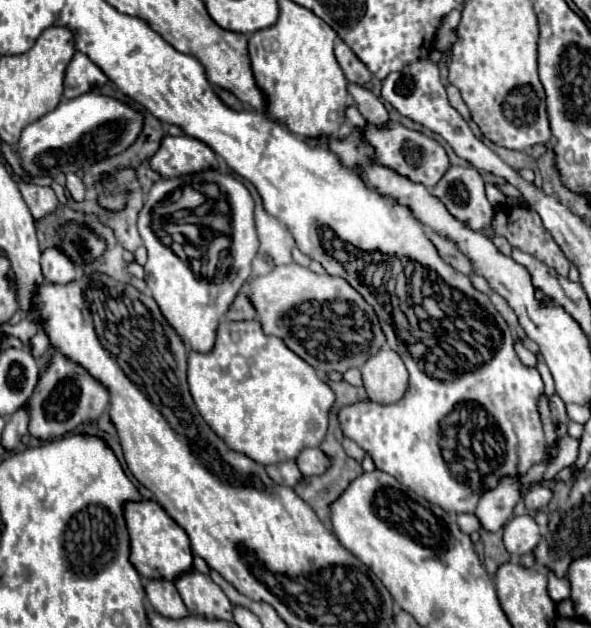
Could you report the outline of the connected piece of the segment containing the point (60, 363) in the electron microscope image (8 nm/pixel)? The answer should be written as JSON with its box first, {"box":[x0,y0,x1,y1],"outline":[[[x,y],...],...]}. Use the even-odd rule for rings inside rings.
{"box":[25,354,109,442],"outline":[[[53,354],[47,370],[39,374],[33,396],[25,404],[25,408],[29,408],[29,434],[45,442],[61,438],[77,430],[81,424],[97,424],[107,406],[109,392],[103,384],[91,378],[79,364],[63,358],[61,354]]]}

